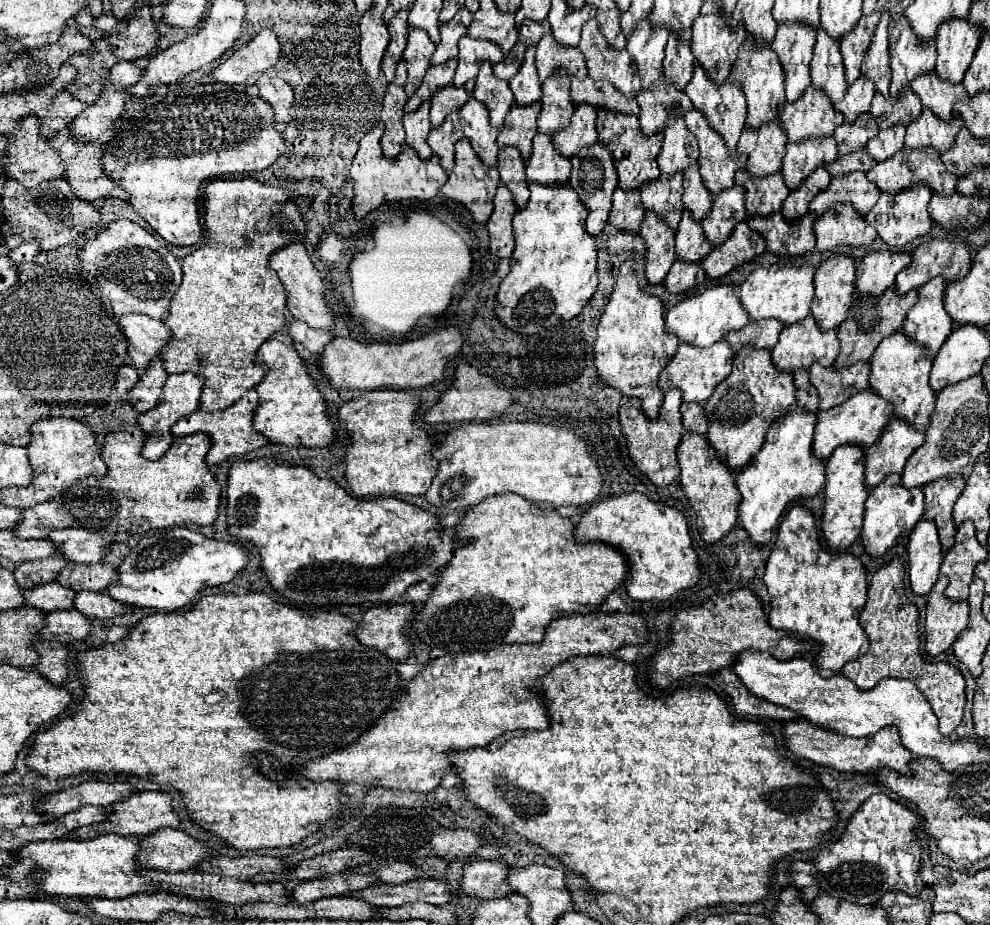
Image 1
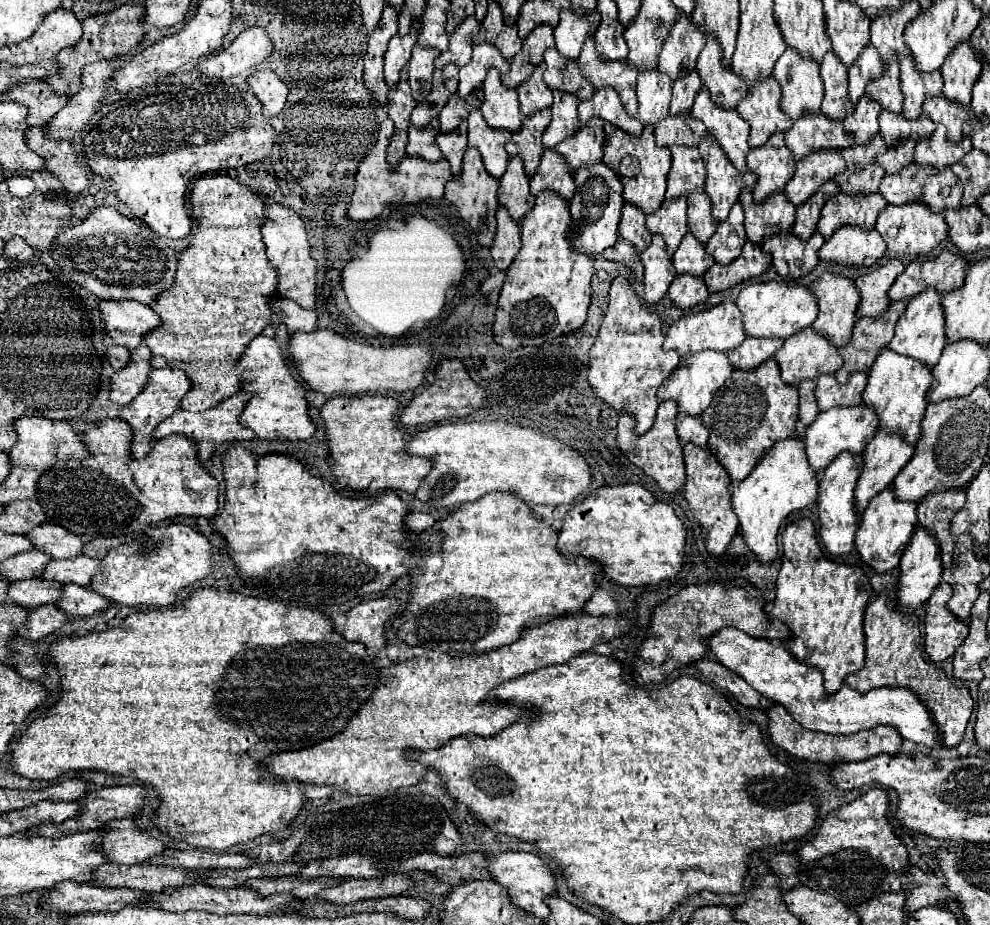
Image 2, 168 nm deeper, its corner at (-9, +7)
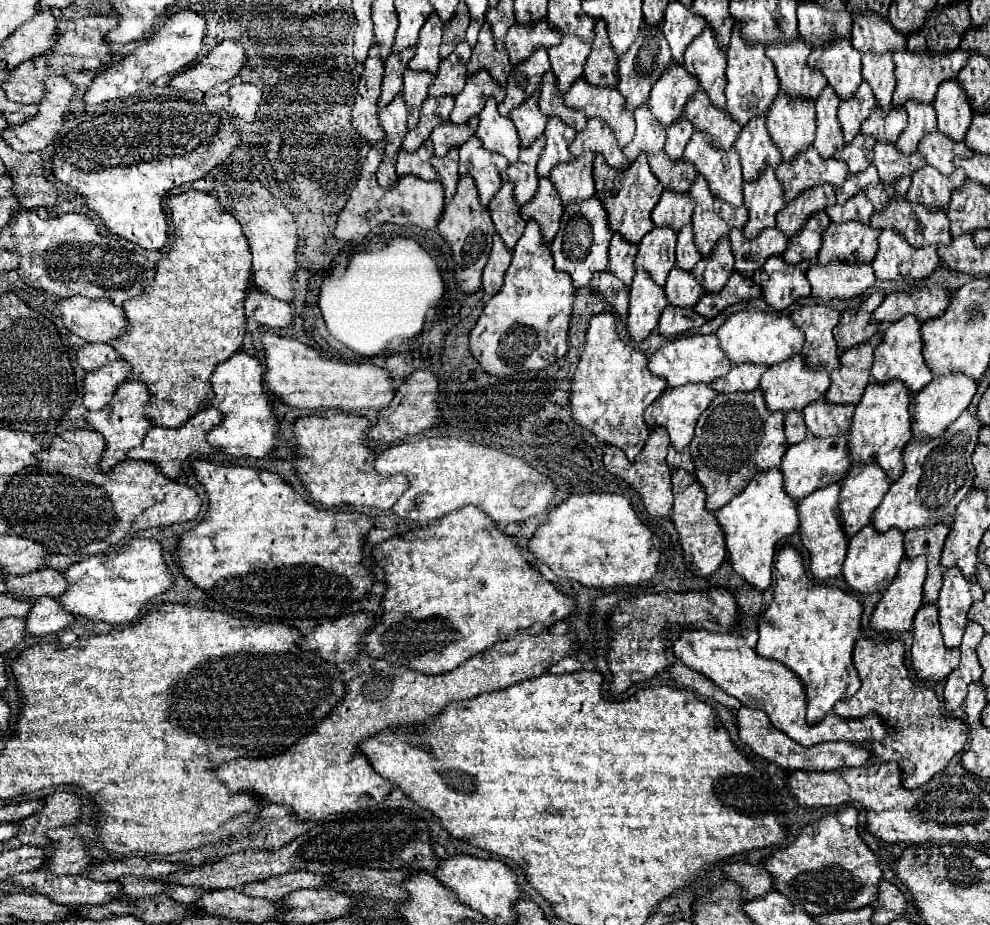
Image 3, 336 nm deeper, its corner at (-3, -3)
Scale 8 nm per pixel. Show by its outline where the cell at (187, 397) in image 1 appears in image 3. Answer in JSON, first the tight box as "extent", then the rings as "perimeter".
{"extent":[85,382,151,472],"perimeter":[[[123,382],[121,386],[117,386],[115,396],[111,398],[109,406],[101,408],[99,412],[85,412],[87,424],[91,424],[91,428],[101,432],[105,438],[105,452],[99,460],[101,470],[105,470],[105,472],[111,470],[117,462],[123,462],[127,458],[127,450],[143,444],[143,438],[145,438],[147,430],[151,428],[151,422],[145,418],[145,412],[143,412],[149,398],[151,396],[143,382]]]}

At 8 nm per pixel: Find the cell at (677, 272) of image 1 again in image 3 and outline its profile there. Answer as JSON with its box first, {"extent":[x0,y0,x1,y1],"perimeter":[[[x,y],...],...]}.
{"extent":[659,306,707,336],"perimeter":[[[667,306],[661,314],[659,320],[659,334],[661,336],[677,336],[683,334],[691,328],[699,328],[703,326],[707,320],[703,316],[699,316],[697,312],[693,312],[693,308],[675,308],[675,306]]]}

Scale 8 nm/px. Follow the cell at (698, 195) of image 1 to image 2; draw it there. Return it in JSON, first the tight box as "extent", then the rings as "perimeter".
{"extent":[687,188,717,242],"perimeter":[[[701,188],[699,192],[691,192],[687,196],[687,204],[689,204],[689,212],[687,212],[689,230],[697,236],[697,240],[707,242],[717,228],[717,222],[711,214],[711,198],[707,198],[705,190]]]}

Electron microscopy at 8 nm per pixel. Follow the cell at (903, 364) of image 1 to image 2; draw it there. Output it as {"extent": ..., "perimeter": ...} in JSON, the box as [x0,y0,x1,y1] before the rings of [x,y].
{"extent":[863,348,931,444],"perimeter":[[[881,348],[875,364],[869,370],[869,384],[863,392],[863,402],[877,410],[883,428],[901,434],[909,444],[917,444],[921,436],[921,420],[929,404],[927,390],[931,386],[931,380],[931,368],[927,368],[927,364],[923,364],[921,360],[901,356],[897,352],[891,352],[891,348]]]}

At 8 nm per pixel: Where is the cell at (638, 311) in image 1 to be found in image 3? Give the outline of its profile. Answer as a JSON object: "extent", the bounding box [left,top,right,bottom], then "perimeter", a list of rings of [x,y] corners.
{"extent":[569,312,667,462],"perimeter":[[[603,312],[591,318],[587,344],[573,374],[569,396],[571,416],[579,426],[593,432],[599,442],[621,448],[633,462],[649,438],[643,412],[665,388],[667,384],[647,370],[645,354],[619,340],[613,314]]]}

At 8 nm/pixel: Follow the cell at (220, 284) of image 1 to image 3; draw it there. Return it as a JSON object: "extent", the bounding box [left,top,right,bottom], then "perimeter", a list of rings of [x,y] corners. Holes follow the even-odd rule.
{"extent":[107,190,251,428],"perimeter":[[[199,190],[173,194],[167,200],[167,208],[173,220],[173,246],[167,256],[155,264],[155,276],[145,286],[143,296],[123,302],[129,326],[121,338],[107,344],[117,350],[119,358],[131,364],[131,374],[127,380],[147,384],[151,400],[145,404],[145,416],[151,424],[161,428],[177,428],[183,426],[193,414],[207,408],[205,400],[213,398],[209,378],[215,366],[235,354],[243,344],[245,322],[239,318],[245,318],[243,300],[251,282],[251,250],[241,224],[233,218],[233,214],[223,212],[213,194]],[[231,302],[237,302],[239,308],[221,306]]]}

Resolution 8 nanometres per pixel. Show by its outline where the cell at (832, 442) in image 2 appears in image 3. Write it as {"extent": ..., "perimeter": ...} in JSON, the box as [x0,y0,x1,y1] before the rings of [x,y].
{"extent":[781,434,851,502],"perimeter":[[[811,434],[803,442],[799,442],[797,446],[789,446],[789,450],[785,452],[785,458],[781,460],[781,474],[783,474],[785,492],[795,502],[799,502],[801,498],[809,496],[817,488],[841,482],[845,478],[849,466],[851,466],[847,448],[849,448],[847,446],[847,436],[817,438],[817,436],[811,436]]]}

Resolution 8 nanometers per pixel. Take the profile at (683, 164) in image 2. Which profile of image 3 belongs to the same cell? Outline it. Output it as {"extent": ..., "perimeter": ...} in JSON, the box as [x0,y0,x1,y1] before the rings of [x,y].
{"extent":[651,190,693,230],"perimeter":[[[665,190],[661,200],[651,212],[651,220],[655,226],[669,226],[671,230],[681,230],[685,224],[691,224],[693,216],[693,202],[689,194]]]}

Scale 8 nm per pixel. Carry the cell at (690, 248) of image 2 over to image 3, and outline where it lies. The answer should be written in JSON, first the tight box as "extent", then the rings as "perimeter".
{"extent":[665,266,705,308],"perimeter":[[[677,266],[669,272],[667,284],[665,284],[665,296],[671,306],[693,308],[703,294],[705,292],[703,292],[701,284],[695,280],[693,272],[679,270]]]}

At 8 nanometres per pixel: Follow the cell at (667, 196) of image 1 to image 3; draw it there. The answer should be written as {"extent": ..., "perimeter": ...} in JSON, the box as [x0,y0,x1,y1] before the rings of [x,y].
{"extent":[635,228,677,286],"perimeter":[[[653,228],[639,244],[635,268],[645,270],[657,286],[665,286],[669,270],[675,266],[677,234],[669,228]]]}

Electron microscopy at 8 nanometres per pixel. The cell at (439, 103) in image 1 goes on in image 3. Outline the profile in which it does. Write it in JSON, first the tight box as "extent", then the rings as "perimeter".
{"extent":[431,122,475,158],"perimeter":[[[451,122],[447,124],[441,124],[439,128],[433,130],[431,134],[431,142],[433,142],[433,148],[435,148],[435,156],[443,158],[451,148],[459,148],[461,144],[465,144],[475,132],[463,124],[463,126],[455,126]]]}

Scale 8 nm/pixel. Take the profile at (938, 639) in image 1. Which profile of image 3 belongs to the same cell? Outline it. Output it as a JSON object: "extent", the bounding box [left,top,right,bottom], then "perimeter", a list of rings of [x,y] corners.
{"extent":[911,604,959,682],"perimeter":[[[935,604],[921,606],[913,618],[911,662],[921,682],[941,682],[959,664],[959,652],[943,644]]]}

